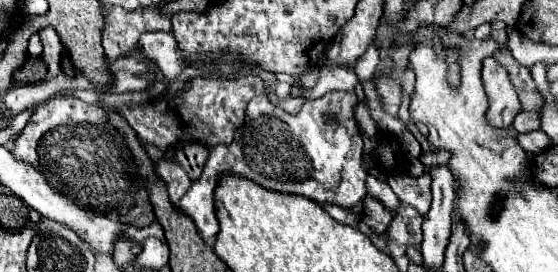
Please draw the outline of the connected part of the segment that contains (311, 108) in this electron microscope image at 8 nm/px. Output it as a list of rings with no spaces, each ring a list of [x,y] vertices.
[[[329,92],[323,98],[307,100],[303,110],[299,114],[287,114],[283,108],[271,104],[267,96],[257,96],[247,106],[247,120],[245,124],[235,132],[235,140],[231,146],[215,146],[207,158],[207,164],[203,168],[203,174],[199,180],[193,182],[189,192],[179,200],[181,210],[193,218],[203,242],[207,244],[211,236],[219,232],[219,222],[213,208],[213,188],[217,186],[217,180],[221,174],[237,174],[245,176],[269,190],[277,192],[289,192],[289,194],[303,194],[319,204],[335,204],[341,208],[355,208],[361,204],[361,200],[367,196],[365,178],[367,172],[361,166],[363,158],[363,140],[361,132],[353,118],[353,106],[357,102],[355,92]]]

